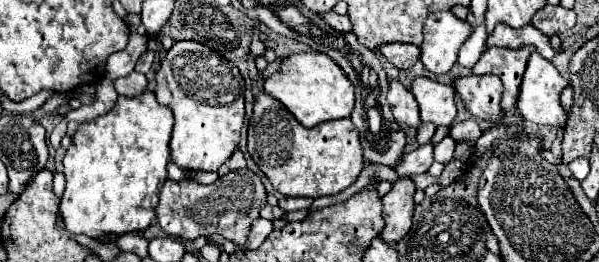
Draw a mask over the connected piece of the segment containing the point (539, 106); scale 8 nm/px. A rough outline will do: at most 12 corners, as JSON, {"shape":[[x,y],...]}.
{"shape":[[532,54],[522,78],[524,120],[562,128],[568,82]]}

